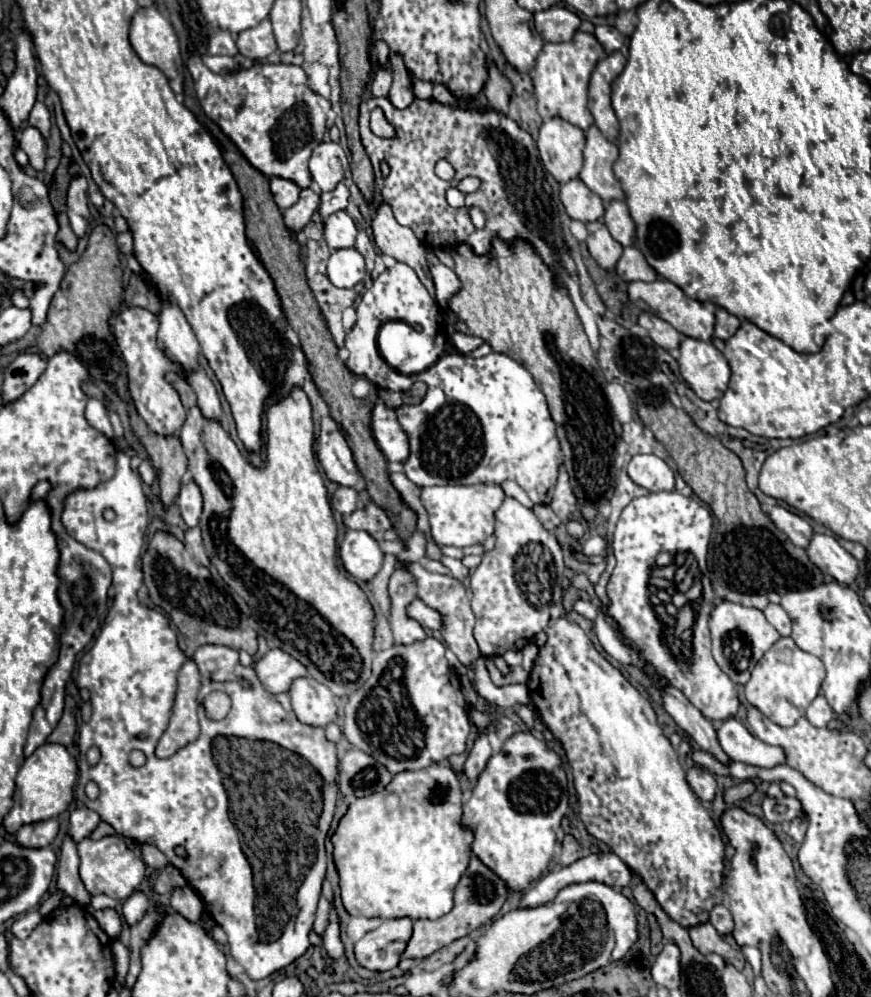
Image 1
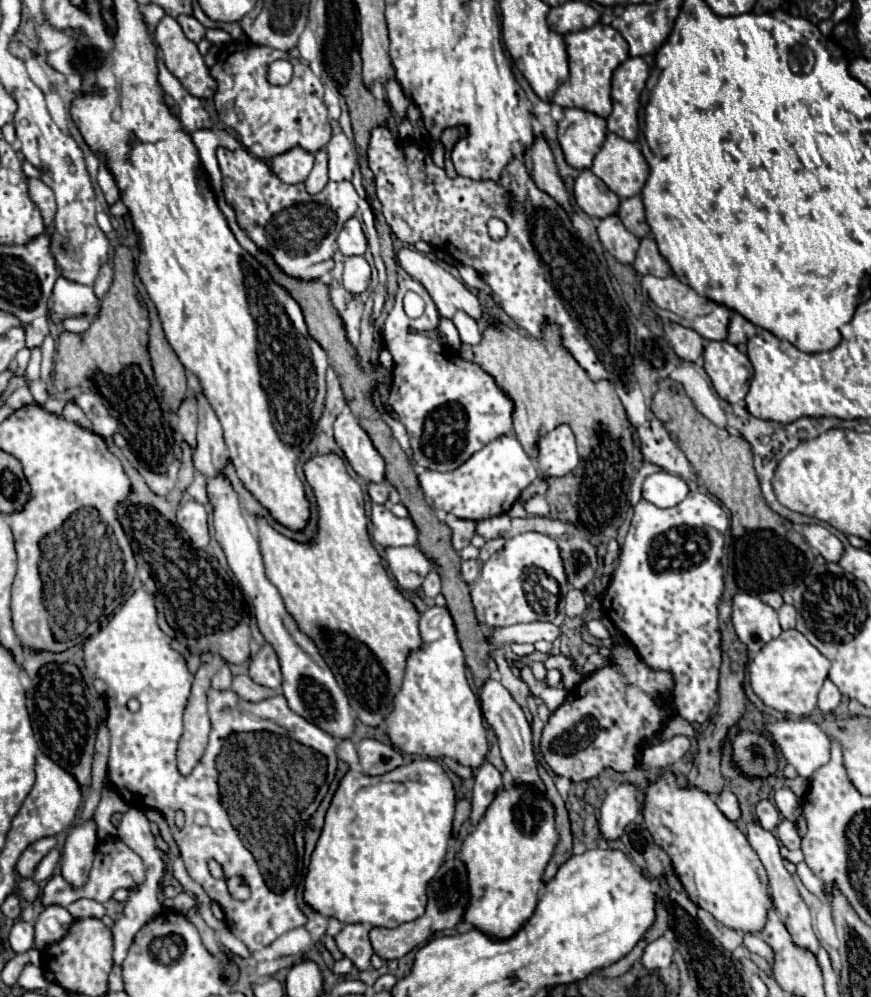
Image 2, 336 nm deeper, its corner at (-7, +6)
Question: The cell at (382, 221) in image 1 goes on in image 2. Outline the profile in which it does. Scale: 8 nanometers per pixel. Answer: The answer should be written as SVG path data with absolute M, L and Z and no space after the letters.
M404 247L404 249L398 253L398 263L400 263L400 267L402 267L412 279L418 279L418 281L426 287L426 291L430 293L430 297L432 297L432 301L436 303L438 313L440 313L442 317L452 319L456 311L464 311L468 317L472 317L472 319L476 319L476 321L482 317L482 305L480 305L478 297L476 297L462 281L458 281L458 279L452 277L444 267L440 267L436 261L424 257L424 255L418 253L418 251L412 251L412 249L406 249L406 247Z

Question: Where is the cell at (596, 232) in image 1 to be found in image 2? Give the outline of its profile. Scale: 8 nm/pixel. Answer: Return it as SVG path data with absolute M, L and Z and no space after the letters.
M618 215L604 217L598 225L598 237L604 245L604 249L616 257L620 263L632 263L636 257L636 249L640 245L638 237L634 237Z

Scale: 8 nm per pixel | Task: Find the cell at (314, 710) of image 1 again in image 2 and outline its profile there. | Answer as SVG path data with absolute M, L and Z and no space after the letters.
M220 473L218 477L208 479L208 497L210 505L214 509L214 527L216 527L216 539L220 541L228 565L234 573L235 579L240 585L245 599L254 609L258 619L258 629L264 635L264 639L276 649L280 669L282 669L282 693L288 701L288 707L304 717L306 721L314 723L316 727L324 729L334 739L350 739L354 733L354 713L348 705L346 693L340 689L340 685L334 679L334 673L326 665L324 657L320 657L320 651L304 633L300 633L300 627L296 621L292 621L292 615L286 611L284 601L278 593L278 589L268 581L262 565L262 555L258 549L258 539L252 535L240 505L238 495L234 493L232 485L226 481L226 477Z

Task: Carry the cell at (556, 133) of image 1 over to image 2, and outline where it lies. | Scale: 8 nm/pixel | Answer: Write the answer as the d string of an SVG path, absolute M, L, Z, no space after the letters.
M564 109L564 119L558 123L558 141L568 165L590 169L604 137L606 119L582 109Z

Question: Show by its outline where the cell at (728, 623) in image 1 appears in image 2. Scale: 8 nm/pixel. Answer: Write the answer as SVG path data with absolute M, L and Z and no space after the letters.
M738 593L734 595L732 623L738 639L748 647L750 657L754 657L768 641L780 635L778 613L760 601L756 595Z

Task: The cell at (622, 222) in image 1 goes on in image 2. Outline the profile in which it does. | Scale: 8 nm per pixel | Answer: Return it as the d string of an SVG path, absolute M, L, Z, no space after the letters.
M638 195L622 199L618 215L624 221L626 229L630 233L634 233L638 239L642 239L642 237L646 237L650 233L648 223L646 223L646 213L644 213L644 203L642 203L642 199Z

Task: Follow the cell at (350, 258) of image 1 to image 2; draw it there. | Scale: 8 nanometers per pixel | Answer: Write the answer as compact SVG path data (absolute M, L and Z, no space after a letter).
M346 257L344 287L350 293L364 293L370 285L370 265L364 257Z

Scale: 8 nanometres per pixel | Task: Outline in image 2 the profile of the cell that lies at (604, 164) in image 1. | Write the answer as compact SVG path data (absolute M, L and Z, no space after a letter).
M608 133L600 153L594 157L592 173L600 177L620 199L640 195L648 179L648 163L638 143Z

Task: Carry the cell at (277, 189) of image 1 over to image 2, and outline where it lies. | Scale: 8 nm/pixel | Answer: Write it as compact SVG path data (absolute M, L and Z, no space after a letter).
M292 147L292 149L288 149L288 153L280 153L272 159L272 171L284 183L306 181L308 173L312 171L312 165L314 165L314 155L300 147Z

